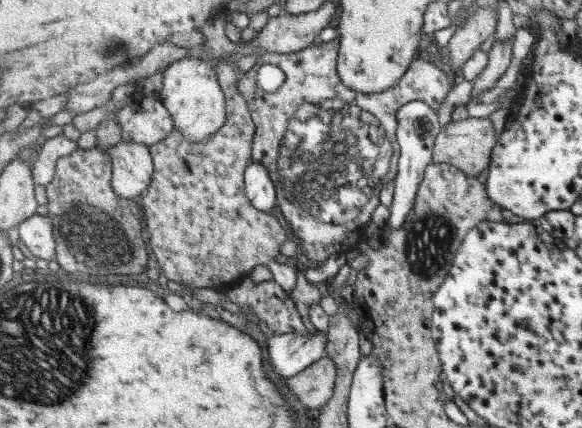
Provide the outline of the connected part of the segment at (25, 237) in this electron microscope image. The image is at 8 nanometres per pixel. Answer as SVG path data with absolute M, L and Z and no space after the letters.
M35 214L18 226L19 240L37 257L56 260L56 240L51 217Z

